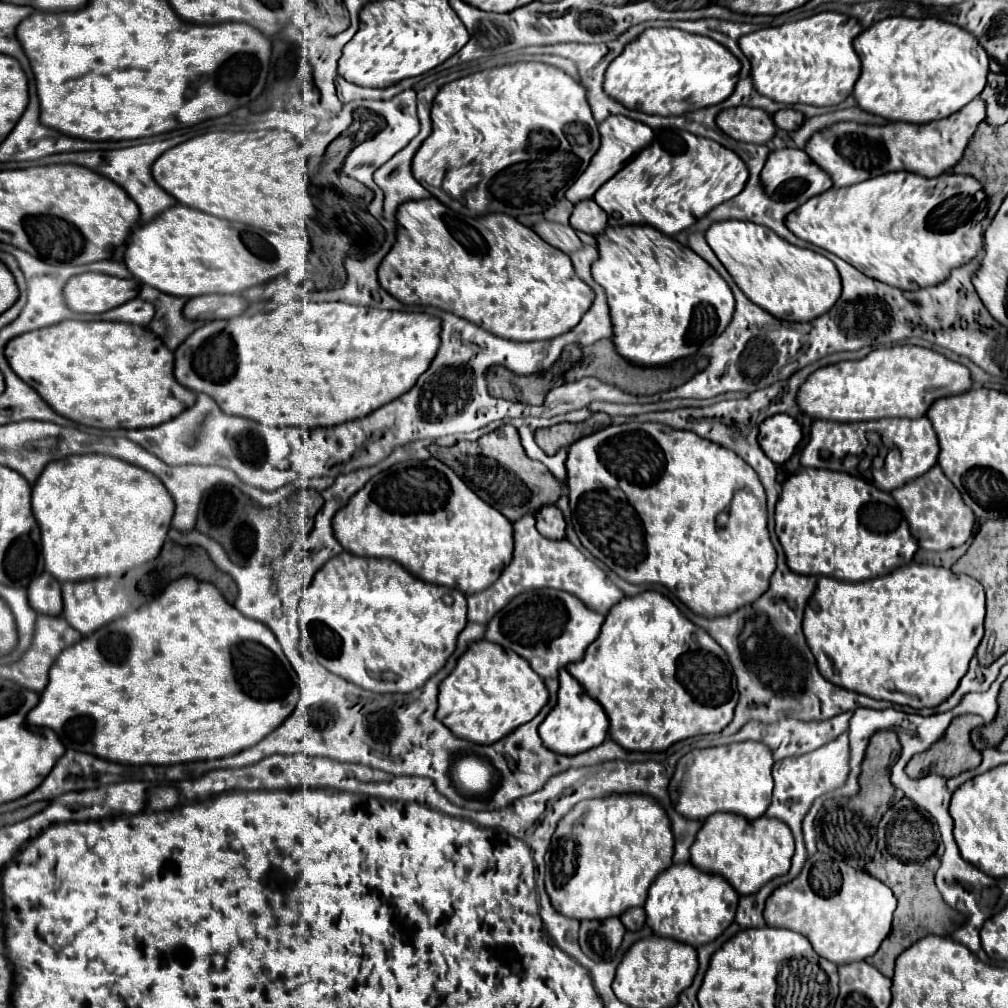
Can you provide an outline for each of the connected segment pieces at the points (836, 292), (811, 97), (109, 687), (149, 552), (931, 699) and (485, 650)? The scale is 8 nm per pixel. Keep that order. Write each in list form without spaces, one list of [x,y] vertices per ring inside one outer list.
[[[730,220],[710,226],[704,236],[746,298],[776,318],[786,322],[814,320],[830,310],[840,296],[840,274],[828,258],[806,248],[796,248],[764,226]]]
[[[820,12],[798,22],[750,32],[738,40],[738,46],[750,60],[750,78],[758,94],[784,104],[836,106],[850,96],[860,76],[860,60],[852,48],[860,32],[862,26],[856,18]]]
[[[184,576],[176,582],[172,582],[160,598],[154,602],[144,604],[136,612],[130,612],[100,630],[96,630],[90,636],[84,636],[80,642],[74,646],[66,648],[50,668],[50,682],[40,694],[40,702],[30,710],[26,720],[32,726],[42,726],[50,728],[58,734],[62,744],[66,748],[78,750],[78,752],[88,752],[98,758],[104,758],[108,762],[116,764],[128,764],[128,766],[174,766],[174,764],[184,764],[184,762],[196,762],[196,760],[212,760],[212,758],[224,758],[242,752],[244,748],[254,746],[260,742],[264,736],[268,736],[272,730],[276,730],[294,710],[298,704],[300,688],[298,688],[298,676],[288,658],[284,656],[276,636],[268,626],[264,626],[258,620],[246,618],[242,612],[238,612],[234,606],[230,606],[220,590],[210,584],[210,582],[200,582],[192,576]]]
[[[86,454],[62,458],[46,466],[42,478],[38,478],[38,482],[32,486],[32,510],[42,532],[42,556],[46,572],[58,578],[58,582],[82,582],[102,576],[122,578],[128,570],[154,560],[166,540],[174,514],[174,502],[154,474],[122,462],[120,458]]]
[[[910,562],[886,576],[866,582],[842,582],[822,576],[804,614],[804,634],[820,674],[840,688],[910,708],[934,708],[944,702],[966,674],[984,636],[984,590],[964,574]]]
[[[478,640],[468,646],[452,674],[442,682],[436,718],[458,738],[474,744],[494,744],[530,722],[546,702],[548,690],[524,658],[488,640]]]

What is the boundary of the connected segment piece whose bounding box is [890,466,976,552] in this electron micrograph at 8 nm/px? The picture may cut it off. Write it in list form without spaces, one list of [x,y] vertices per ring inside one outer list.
[[[934,466],[924,476],[912,480],[910,484],[890,494],[896,498],[904,518],[910,522],[910,532],[920,542],[920,548],[944,552],[944,550],[962,546],[972,536],[972,526],[976,522],[976,516],[962,502],[962,496],[958,494],[956,486],[952,486],[952,482],[946,478],[940,466]]]

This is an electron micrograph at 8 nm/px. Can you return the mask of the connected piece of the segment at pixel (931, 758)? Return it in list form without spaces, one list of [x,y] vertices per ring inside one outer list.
[[[974,714],[954,718],[952,724],[948,726],[944,738],[938,744],[934,744],[928,752],[914,756],[906,764],[906,774],[910,778],[922,778],[922,776],[928,776],[928,774],[938,774],[938,776],[944,776],[944,778],[952,778],[952,776],[958,776],[966,770],[974,770],[980,764],[982,756],[980,756],[978,750],[974,750],[974,746],[970,742],[970,730],[980,726],[980,722],[984,722],[984,720],[980,716],[974,716]]]

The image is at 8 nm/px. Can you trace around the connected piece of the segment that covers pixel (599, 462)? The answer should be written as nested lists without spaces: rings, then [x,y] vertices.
[[[620,424],[620,426],[608,426],[596,434],[590,434],[586,438],[580,438],[570,446],[568,460],[568,498],[570,498],[570,510],[572,510],[572,524],[574,530],[582,542],[582,546],[598,560],[602,560],[612,572],[616,572],[622,580],[630,584],[662,584],[666,586],[680,602],[684,602],[694,614],[704,618],[718,618],[732,614],[734,610],[752,604],[758,600],[770,586],[770,576],[776,570],[776,550],[768,534],[768,512],[766,512],[766,492],[758,478],[758,474],[752,470],[750,464],[746,464],[742,458],[738,458],[734,452],[700,438],[694,432],[684,430],[670,430],[662,424]]]

